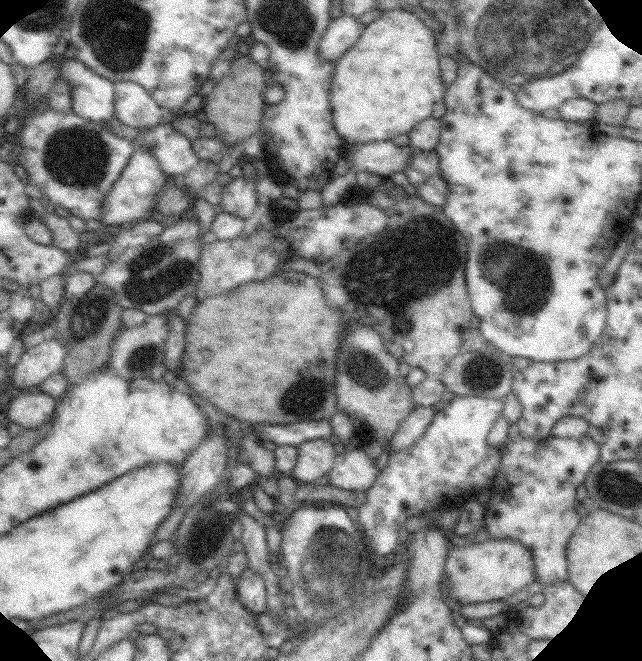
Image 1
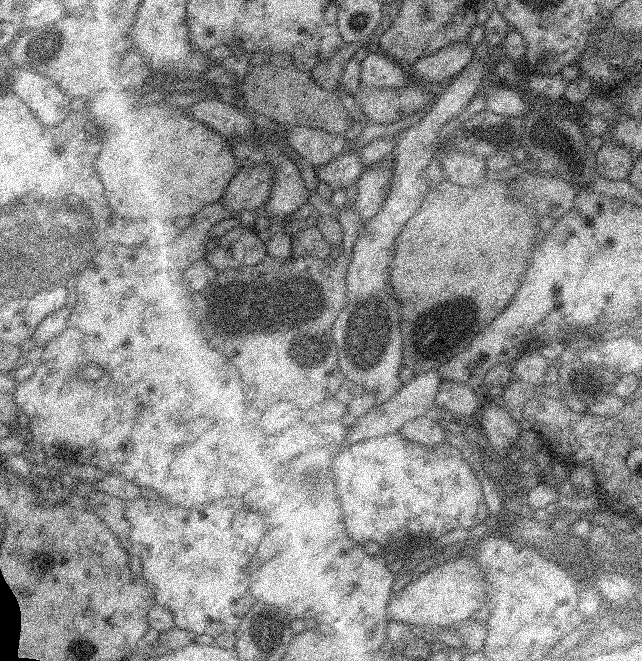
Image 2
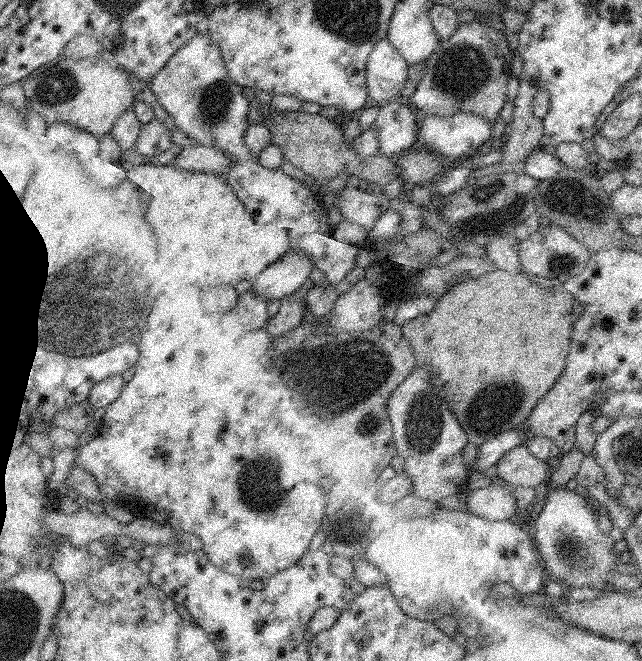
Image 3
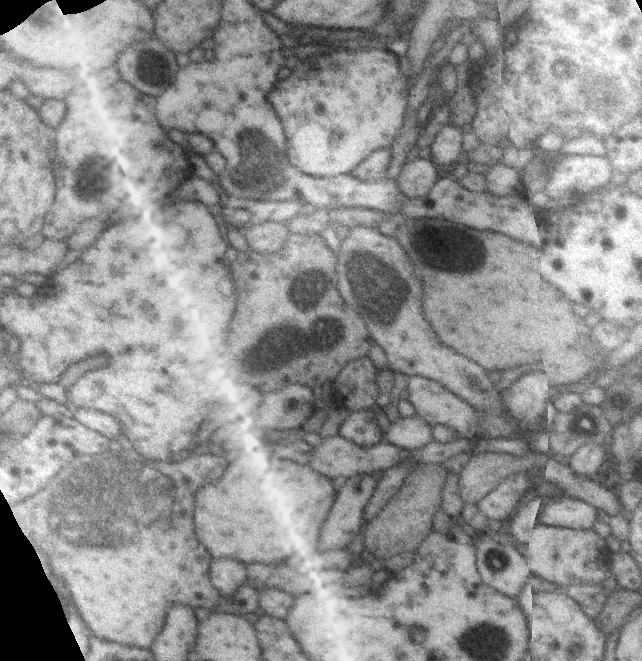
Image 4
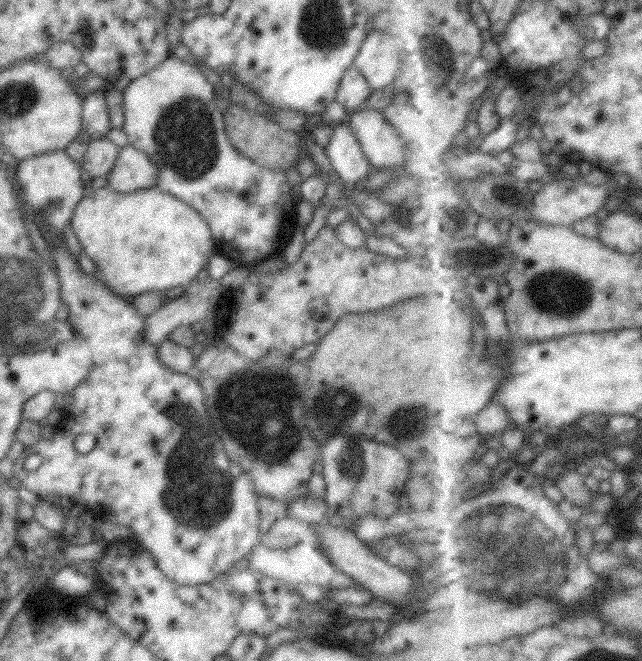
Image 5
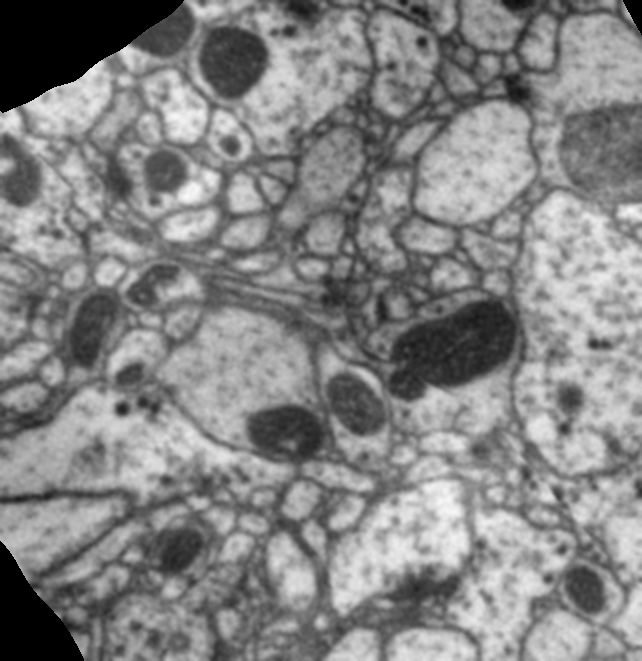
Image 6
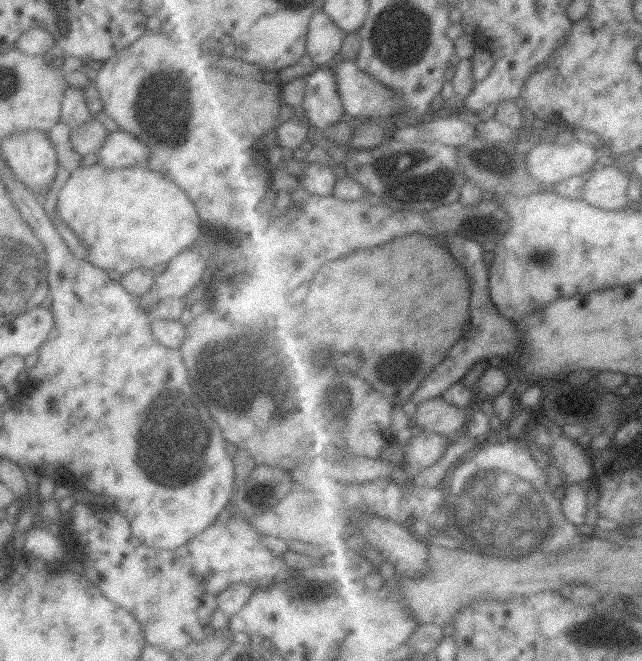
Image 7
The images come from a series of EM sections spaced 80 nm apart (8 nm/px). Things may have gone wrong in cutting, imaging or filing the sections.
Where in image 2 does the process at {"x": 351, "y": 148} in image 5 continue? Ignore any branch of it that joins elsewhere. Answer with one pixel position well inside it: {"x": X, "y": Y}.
{"x": 376, "y": 71}

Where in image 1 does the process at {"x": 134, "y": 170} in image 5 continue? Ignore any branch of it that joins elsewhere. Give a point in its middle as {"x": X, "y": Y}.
{"x": 342, "y": 33}

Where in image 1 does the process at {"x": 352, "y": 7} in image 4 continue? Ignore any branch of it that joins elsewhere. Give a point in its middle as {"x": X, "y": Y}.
{"x": 497, "y": 569}

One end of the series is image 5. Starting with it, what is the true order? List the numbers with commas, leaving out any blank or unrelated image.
5, 7, 1, 3, 6, 2, 4

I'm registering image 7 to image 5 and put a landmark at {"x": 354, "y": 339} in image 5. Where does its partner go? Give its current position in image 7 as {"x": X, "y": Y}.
{"x": 337, "y": 288}

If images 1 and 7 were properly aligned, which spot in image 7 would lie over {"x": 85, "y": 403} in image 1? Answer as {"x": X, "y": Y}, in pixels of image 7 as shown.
{"x": 564, "y": 219}

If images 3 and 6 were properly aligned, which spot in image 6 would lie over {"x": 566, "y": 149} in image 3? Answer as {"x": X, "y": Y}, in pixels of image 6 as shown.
{"x": 79, "y": 272}

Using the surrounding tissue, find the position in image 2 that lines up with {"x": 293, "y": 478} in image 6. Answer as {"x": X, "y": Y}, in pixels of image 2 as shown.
{"x": 458, "y": 377}

